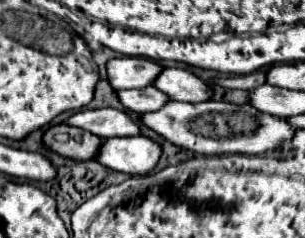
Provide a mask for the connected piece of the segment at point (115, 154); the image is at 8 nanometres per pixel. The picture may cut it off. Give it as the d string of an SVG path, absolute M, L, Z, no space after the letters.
M145 136L107 138L101 142L95 160L115 172L131 176L147 174L155 168L161 156L161 146Z

